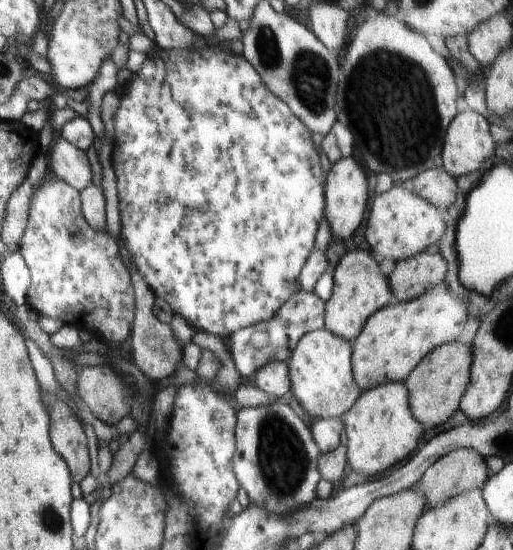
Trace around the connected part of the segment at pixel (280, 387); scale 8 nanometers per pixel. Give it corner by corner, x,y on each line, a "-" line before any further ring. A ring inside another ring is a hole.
273,360
262,365
251,381
271,398
280,398
290,391
288,365
284,361

